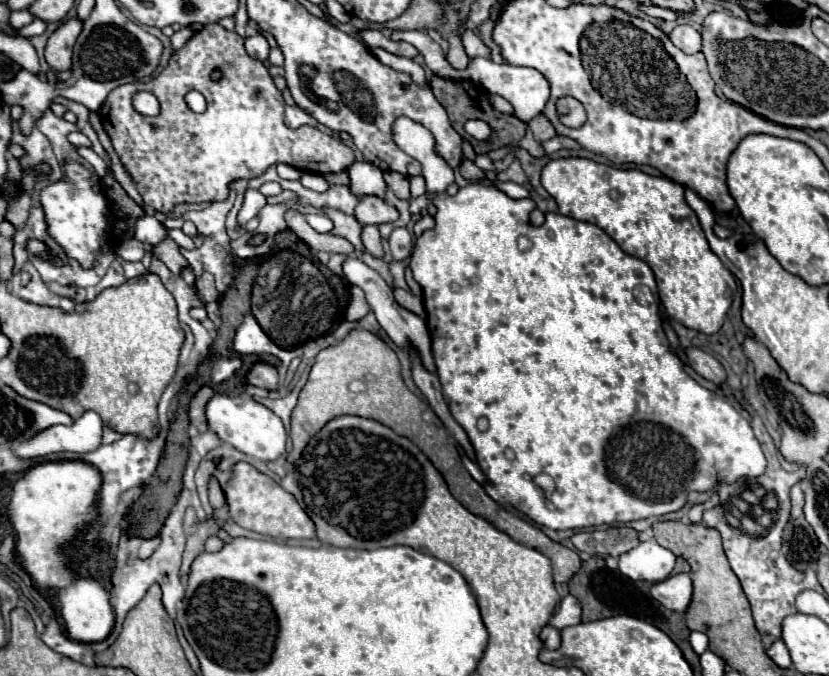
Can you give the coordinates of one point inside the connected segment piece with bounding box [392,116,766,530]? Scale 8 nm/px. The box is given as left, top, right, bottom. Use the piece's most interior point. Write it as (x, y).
(536, 329)

